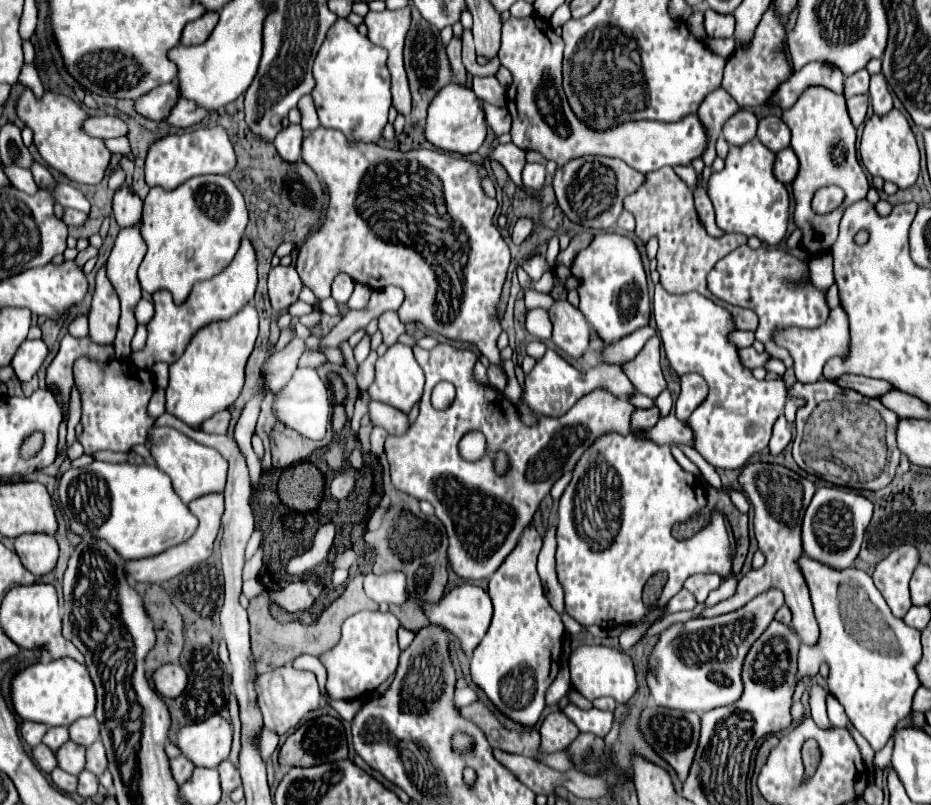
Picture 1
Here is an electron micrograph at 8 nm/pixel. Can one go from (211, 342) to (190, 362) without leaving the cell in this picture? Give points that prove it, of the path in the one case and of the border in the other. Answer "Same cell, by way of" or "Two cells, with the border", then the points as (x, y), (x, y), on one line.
Same cell, by way of (194, 343)

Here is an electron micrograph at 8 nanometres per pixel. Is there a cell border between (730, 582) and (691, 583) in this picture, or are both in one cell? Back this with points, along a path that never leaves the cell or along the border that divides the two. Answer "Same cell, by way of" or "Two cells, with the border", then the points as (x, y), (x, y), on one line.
Two cells, with the border (705, 603), (707, 597), (709, 596), (709, 593), (711, 591), (714, 591), (715, 589), (718, 589), (721, 586), (723, 579)

